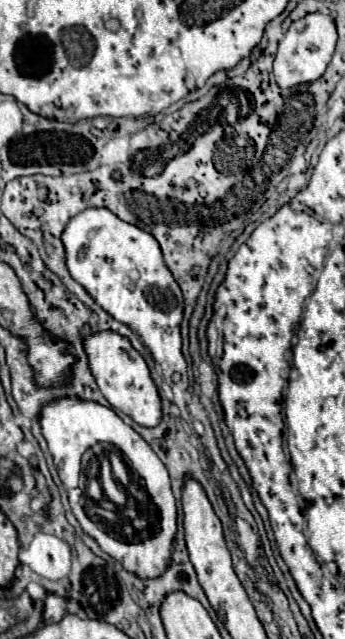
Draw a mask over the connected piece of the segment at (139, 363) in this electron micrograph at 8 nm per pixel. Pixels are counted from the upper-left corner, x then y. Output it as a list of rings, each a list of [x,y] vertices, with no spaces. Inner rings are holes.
[[[99,330],[99,332],[85,332],[83,334],[83,348],[89,358],[89,370],[115,410],[131,416],[141,426],[155,426],[161,420],[161,400],[157,386],[151,378],[147,362],[143,356],[133,348],[129,338],[117,334],[115,330]]]

